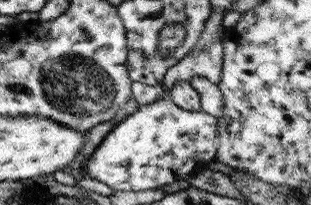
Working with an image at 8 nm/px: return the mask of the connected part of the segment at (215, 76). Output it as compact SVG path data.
M216 41L183 56L174 66L167 68L163 80L164 94L161 98L168 98L170 89L179 80L190 80L193 76L201 76L216 84L220 80L221 64L223 57L223 42Z

